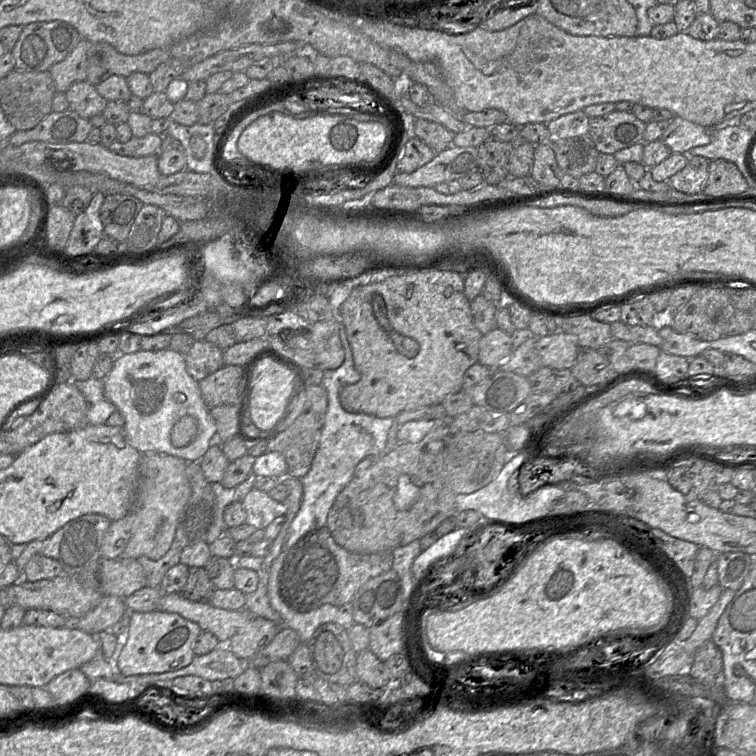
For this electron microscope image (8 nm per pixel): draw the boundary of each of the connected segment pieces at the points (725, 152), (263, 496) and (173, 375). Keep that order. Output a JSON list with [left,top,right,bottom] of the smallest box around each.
[[687,123,752,178],[241,488,286,529],[103,348,216,462]]

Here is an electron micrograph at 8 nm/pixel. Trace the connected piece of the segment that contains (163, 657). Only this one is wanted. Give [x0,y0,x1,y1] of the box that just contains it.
[118,609,201,676]

